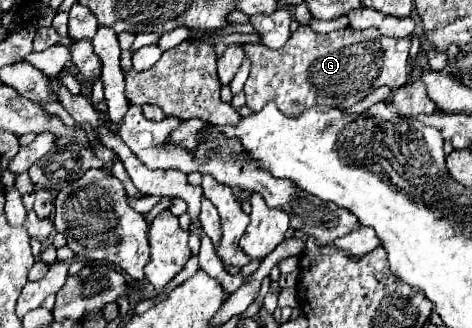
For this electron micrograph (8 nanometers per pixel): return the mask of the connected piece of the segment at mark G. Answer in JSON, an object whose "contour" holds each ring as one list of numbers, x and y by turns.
{"contour":[[299,26,291,34,291,40,287,40,287,44,279,50,269,50,263,44,245,44,245,54,253,62,249,80,245,82,245,96,253,112,263,110,267,102,275,102,289,116,299,116,303,110,317,104,325,104,325,106,347,104,349,108,381,86,399,88,407,84,409,48,411,48,411,38,389,38,383,36,377,28,355,30,347,26,343,30,335,30,329,34,317,34,309,26]]}

